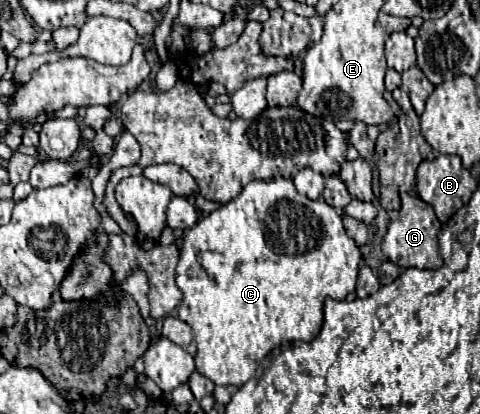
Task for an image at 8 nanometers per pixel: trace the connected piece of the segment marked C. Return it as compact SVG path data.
M278 177L270 183L266 183L266 181L248 183L236 199L232 199L230 203L222 205L220 209L212 211L200 223L196 223L192 229L188 229L186 235L184 235L182 249L180 249L180 261L178 261L178 267L176 267L176 283L178 283L180 291L184 293L184 297L182 297L182 303L178 305L178 317L182 321L186 321L194 331L194 339L196 339L196 345L198 345L198 353L194 357L198 373L204 373L216 385L236 385L236 387L240 387L254 375L260 361L280 343L286 343L286 341L306 341L308 343L308 341L312 341L318 335L322 321L324 321L324 315L322 315L324 299L326 297L346 299L346 295L354 291L354 285L356 285L354 277L358 275L360 261L362 261L362 253L360 253L358 245L346 235L338 211L334 207L330 207L324 199L312 201L312 199L296 193L292 179L284 179L284 177Z

